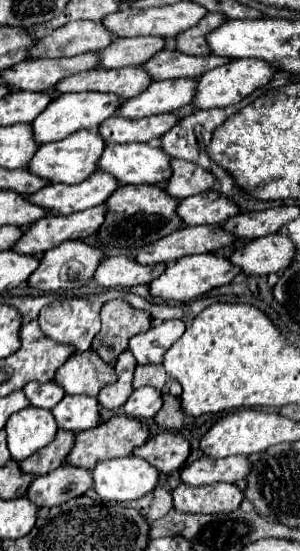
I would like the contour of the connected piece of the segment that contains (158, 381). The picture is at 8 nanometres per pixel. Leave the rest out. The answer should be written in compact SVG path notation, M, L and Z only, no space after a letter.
M138 365L136 371L134 371L134 379L132 379L132 387L134 389L140 389L144 385L134 385L134 383L150 383L150 387L158 389L158 391L166 391L174 397L178 397L182 393L182 387L176 379L168 377L164 373L164 367L162 365Z

